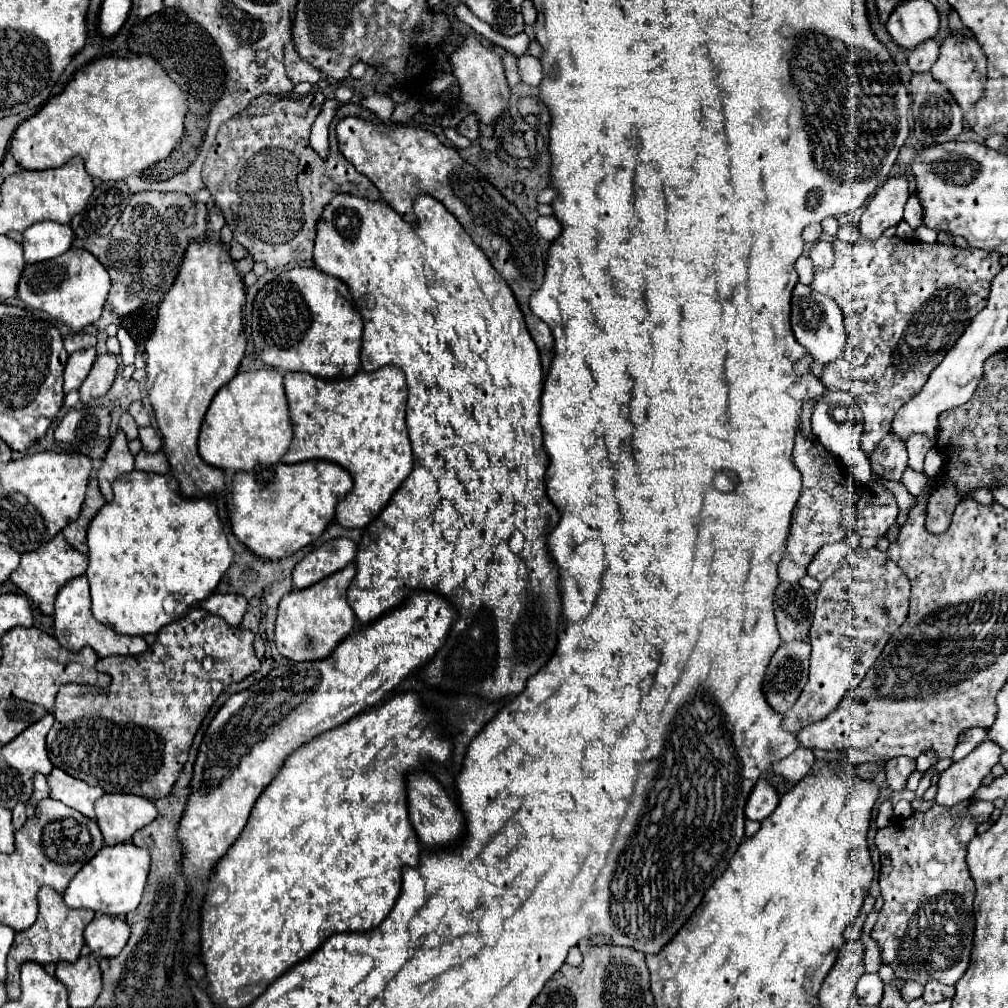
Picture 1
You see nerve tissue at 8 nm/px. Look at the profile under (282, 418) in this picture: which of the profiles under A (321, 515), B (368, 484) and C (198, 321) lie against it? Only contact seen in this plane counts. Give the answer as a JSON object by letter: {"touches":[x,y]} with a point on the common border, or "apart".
{"A":{"touches":[256,466]},"B":{"touches":[288,415]},"C":{"touches":[200,428]}}

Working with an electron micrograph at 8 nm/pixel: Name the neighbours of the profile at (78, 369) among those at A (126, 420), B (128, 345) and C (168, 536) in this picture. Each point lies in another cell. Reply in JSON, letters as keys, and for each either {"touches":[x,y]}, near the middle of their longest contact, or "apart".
{"A":"apart","B":"apart","C":"apart"}

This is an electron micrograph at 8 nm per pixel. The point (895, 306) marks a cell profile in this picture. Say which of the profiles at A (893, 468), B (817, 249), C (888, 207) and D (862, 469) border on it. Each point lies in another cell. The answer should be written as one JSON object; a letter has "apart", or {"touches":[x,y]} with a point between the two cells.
{"A":{"touches":[879,443]},"B":{"touches":[825,268]},"C":{"touches":[871,240]},"D":{"touches":[861,412]}}

